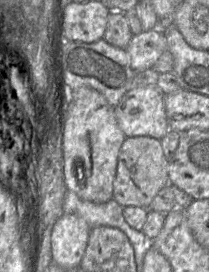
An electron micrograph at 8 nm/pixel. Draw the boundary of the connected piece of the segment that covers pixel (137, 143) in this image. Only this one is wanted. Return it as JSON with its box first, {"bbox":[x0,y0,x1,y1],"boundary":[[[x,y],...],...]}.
{"bbox":[113,136,169,209],"boundary":[[[149,136],[126,137],[118,155],[117,170],[113,183],[113,198],[122,207],[136,206],[149,209],[157,193],[169,184],[168,161],[161,139]]]}

